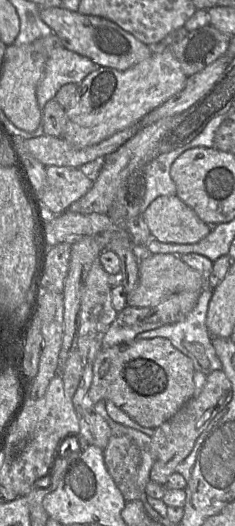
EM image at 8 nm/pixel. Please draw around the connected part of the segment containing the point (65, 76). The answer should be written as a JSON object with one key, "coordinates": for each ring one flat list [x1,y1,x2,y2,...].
{"coordinates":[[64,47,52,50,45,64,44,74,36,88,36,99,41,112,38,128,33,138,44,135,44,107,55,98,57,91,65,84,80,82,99,66,85,56]]}

